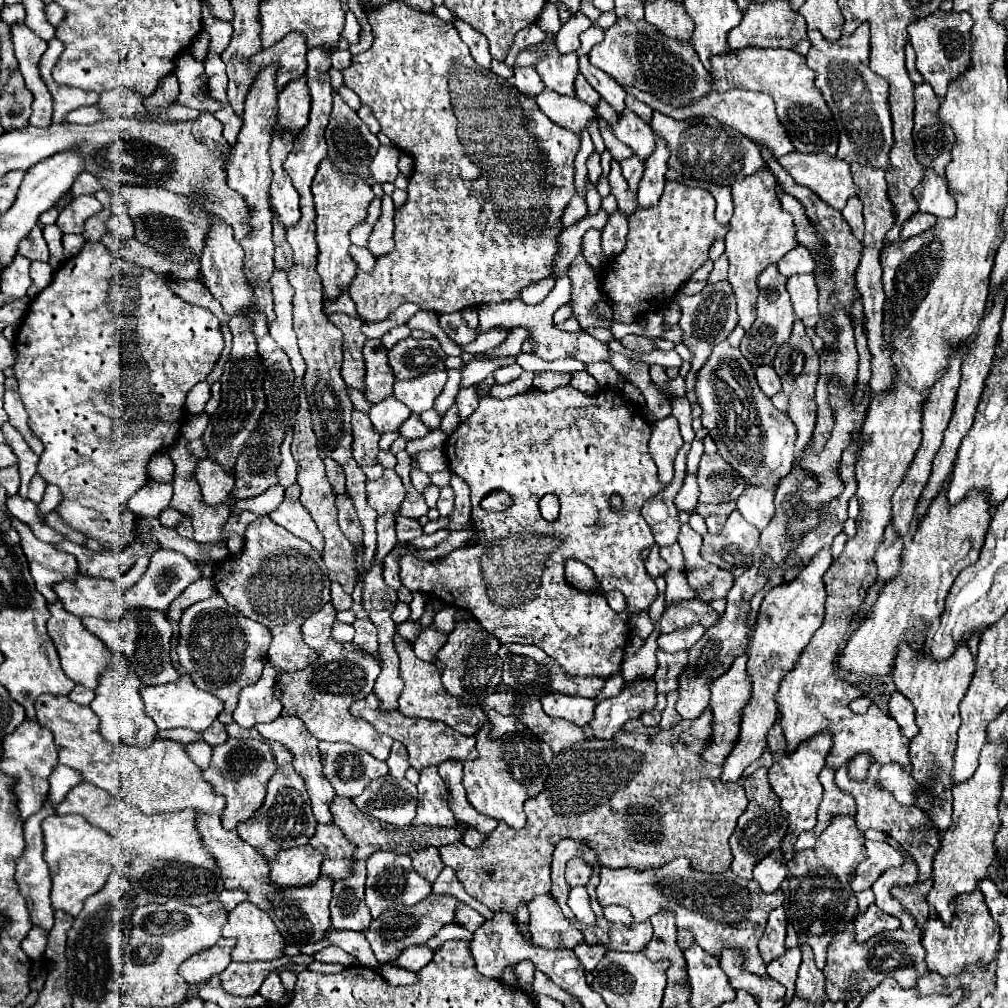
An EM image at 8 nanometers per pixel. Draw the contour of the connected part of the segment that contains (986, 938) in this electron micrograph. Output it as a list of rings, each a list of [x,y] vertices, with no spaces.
[[[980,890],[956,898],[956,916],[948,926],[944,926],[940,920],[934,918],[928,920],[926,932],[922,934],[922,946],[926,950],[926,966],[930,972],[938,972],[944,978],[968,972],[966,968],[976,962],[982,962],[982,968],[986,968],[996,958],[998,942],[1000,942],[1000,928],[992,920],[988,906],[984,902],[984,894]]]

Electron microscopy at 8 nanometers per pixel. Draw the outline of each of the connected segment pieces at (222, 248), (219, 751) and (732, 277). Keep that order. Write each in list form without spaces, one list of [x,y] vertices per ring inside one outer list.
[[[210,212],[210,228],[208,228],[208,236],[204,240],[202,256],[200,256],[200,264],[202,264],[200,272],[202,272],[202,282],[206,284],[210,294],[222,304],[228,316],[244,312],[254,304],[252,288],[248,288],[246,278],[242,274],[242,260],[244,260],[244,250],[234,240],[232,226],[228,226],[224,220],[220,220],[216,214]]]
[[[228,738],[224,744],[214,746],[212,762],[206,770],[202,770],[202,776],[212,784],[216,796],[226,798],[226,808],[222,812],[222,826],[226,830],[234,830],[238,822],[250,818],[250,814],[260,808],[260,804],[264,802],[266,782],[274,774],[274,770],[276,762],[264,740]]]
[[[768,168],[746,176],[732,184],[734,198],[734,214],[730,220],[730,230],[726,234],[726,256],[730,262],[728,282],[736,294],[740,326],[748,330],[756,318],[756,278],[768,266],[780,260],[788,250],[796,246],[792,216],[780,210],[780,202],[776,198],[776,180]]]

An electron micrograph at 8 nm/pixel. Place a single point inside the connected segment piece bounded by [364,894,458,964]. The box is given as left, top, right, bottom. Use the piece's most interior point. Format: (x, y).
(389, 935)

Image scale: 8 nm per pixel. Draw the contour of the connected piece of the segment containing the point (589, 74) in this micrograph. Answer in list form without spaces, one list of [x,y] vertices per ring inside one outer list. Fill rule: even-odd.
[[[588,56],[580,58],[580,72],[586,76],[586,80],[592,84],[592,88],[616,110],[616,114],[620,116],[624,106],[624,98],[626,98],[626,90],[608,74],[600,72],[596,66],[592,66],[588,62]]]

